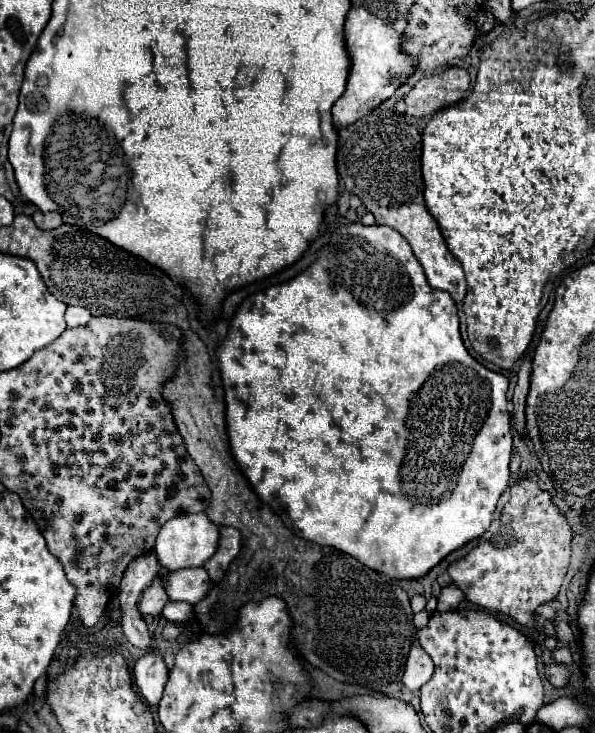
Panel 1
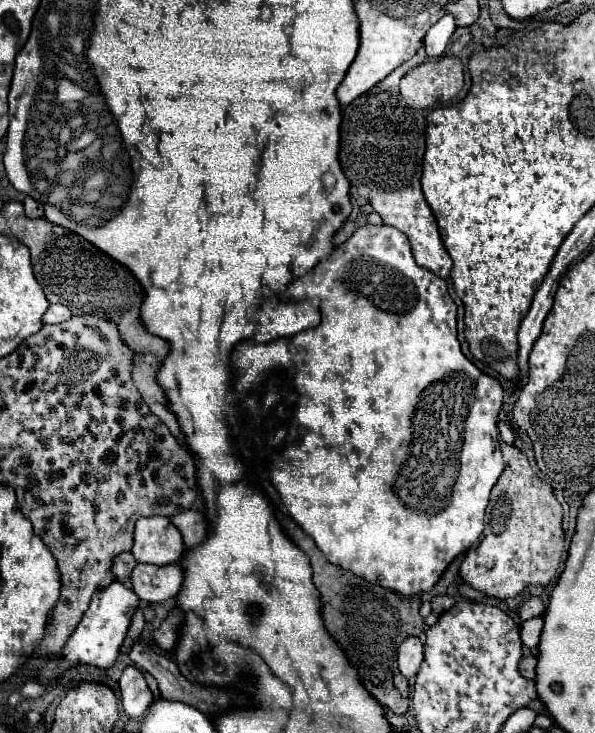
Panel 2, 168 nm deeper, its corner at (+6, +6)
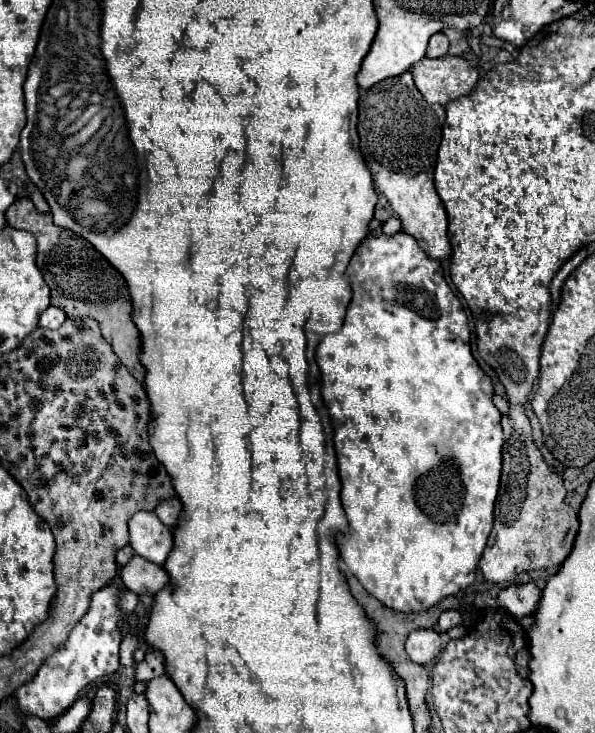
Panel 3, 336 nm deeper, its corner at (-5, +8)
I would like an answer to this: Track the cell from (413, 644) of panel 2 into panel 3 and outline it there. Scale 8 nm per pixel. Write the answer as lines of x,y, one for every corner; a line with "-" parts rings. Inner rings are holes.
413,630
407,638
407,654
417,664
433,662
441,652
441,636
437,630

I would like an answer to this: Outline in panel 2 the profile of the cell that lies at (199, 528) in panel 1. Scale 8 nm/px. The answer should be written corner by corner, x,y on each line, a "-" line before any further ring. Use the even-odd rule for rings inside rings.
140,518
140,522
136,522
136,530
134,530
134,546
132,546
132,554
138,562
146,562
146,564
174,564
180,562
184,556
184,540
180,538
180,530
176,530
176,526
172,526
172,522
168,522
168,518

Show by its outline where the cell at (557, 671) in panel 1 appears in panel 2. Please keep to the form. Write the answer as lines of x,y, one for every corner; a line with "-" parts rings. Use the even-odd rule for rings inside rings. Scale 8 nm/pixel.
534,655
523,656
520,660
519,670
522,676
526,679
535,678
535,669
537,665
537,657

